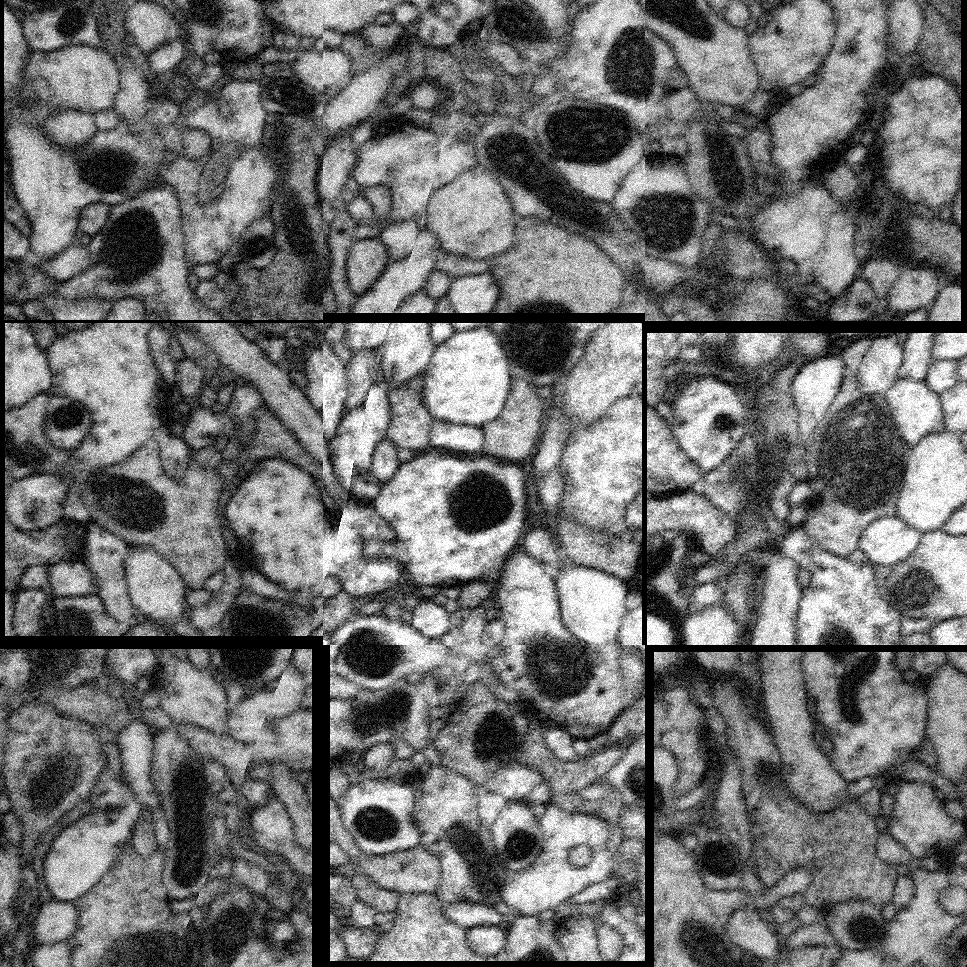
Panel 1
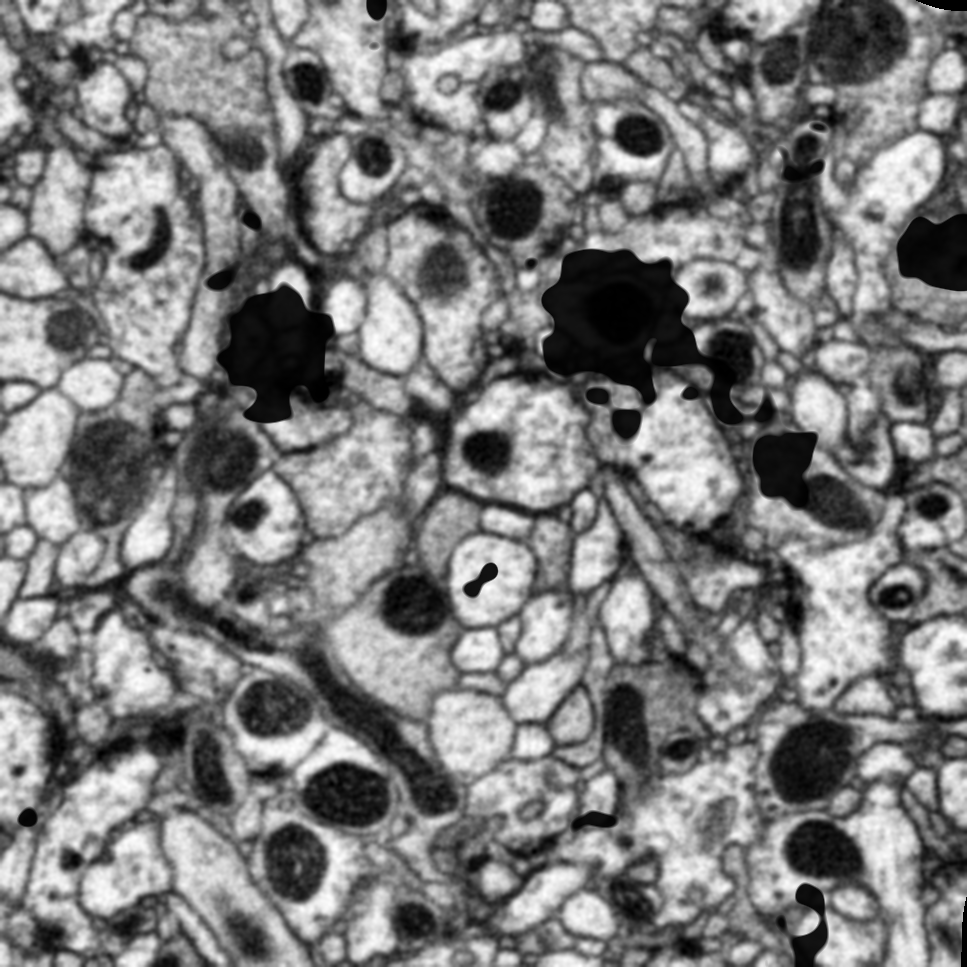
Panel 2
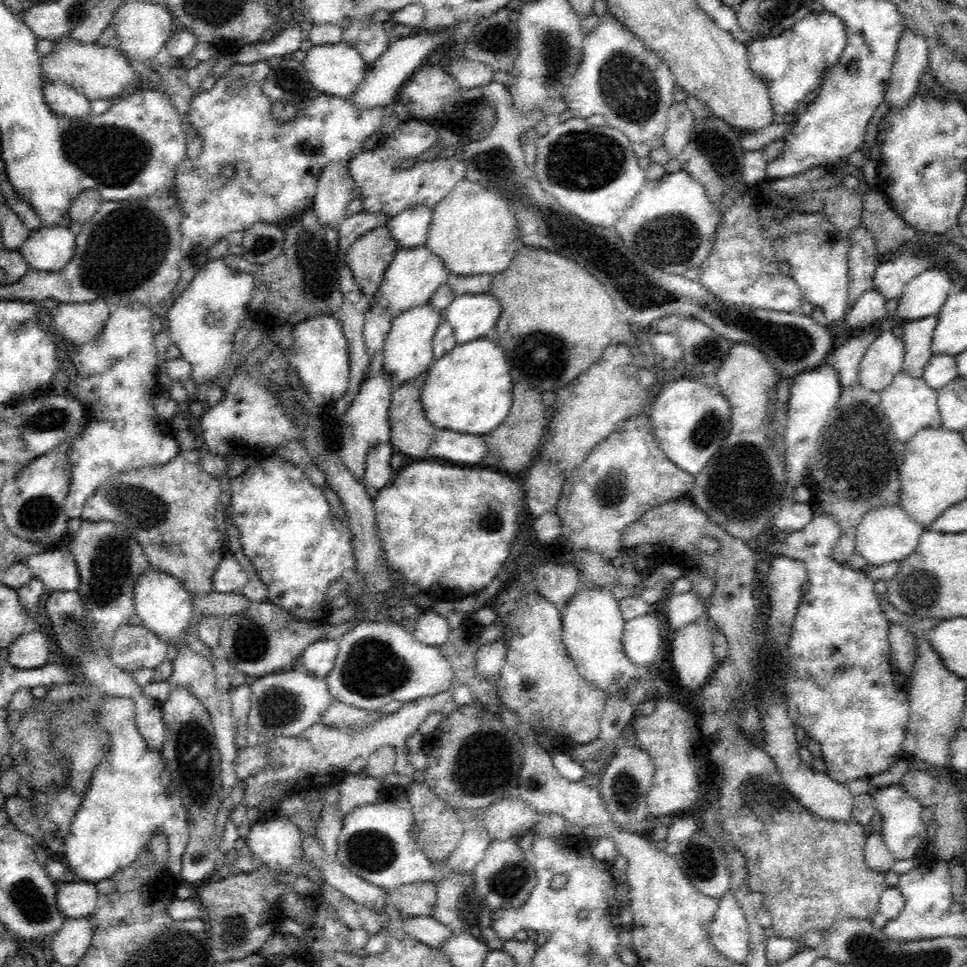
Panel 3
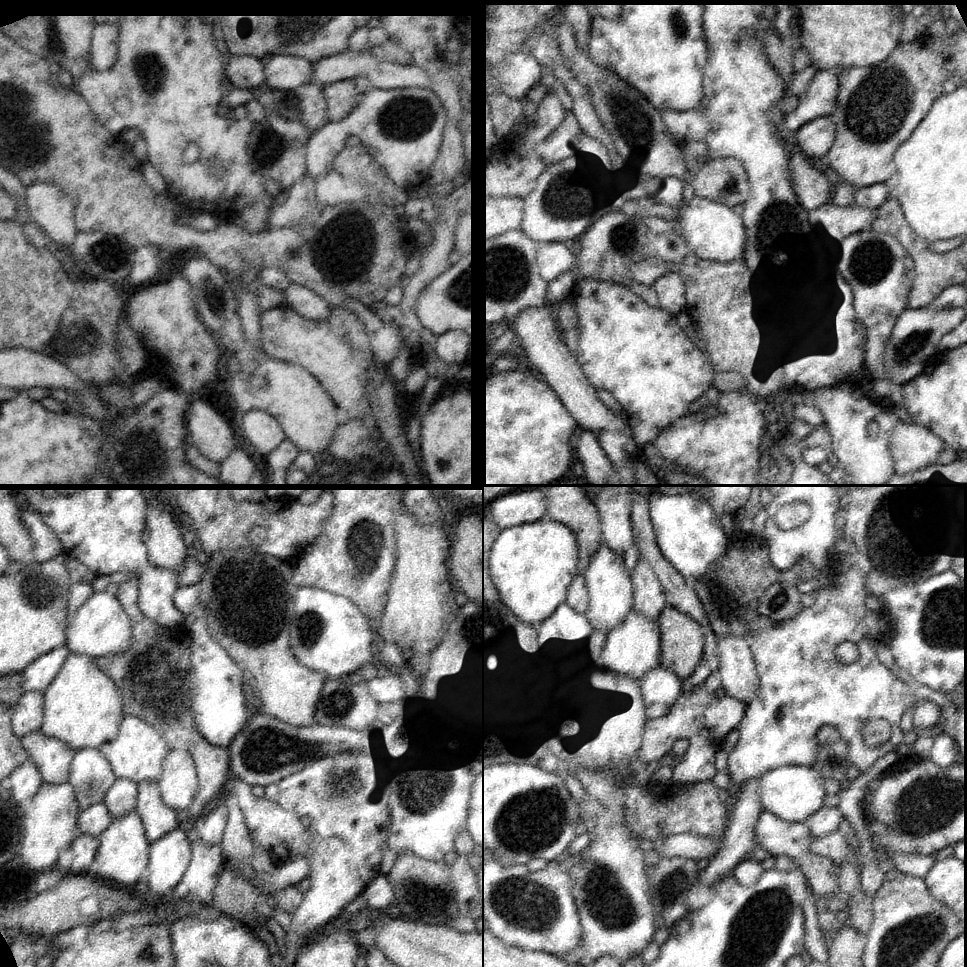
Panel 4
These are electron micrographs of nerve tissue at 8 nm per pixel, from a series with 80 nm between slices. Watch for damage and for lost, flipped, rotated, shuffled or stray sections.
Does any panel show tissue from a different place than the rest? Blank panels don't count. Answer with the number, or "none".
none

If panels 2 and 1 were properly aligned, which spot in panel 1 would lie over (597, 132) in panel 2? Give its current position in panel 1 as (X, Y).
(422, 826)

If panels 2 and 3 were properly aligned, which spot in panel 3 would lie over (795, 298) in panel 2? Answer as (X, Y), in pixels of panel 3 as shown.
(194, 702)

